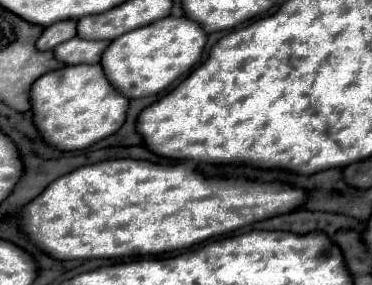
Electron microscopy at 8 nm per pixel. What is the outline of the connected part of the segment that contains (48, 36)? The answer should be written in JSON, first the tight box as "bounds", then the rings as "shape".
{"bounds":[37,21,75,51],"shape":[[[59,21],[49,25],[41,37],[37,39],[37,49],[39,51],[51,51],[55,49],[59,43],[69,41],[75,37],[75,21]]]}

